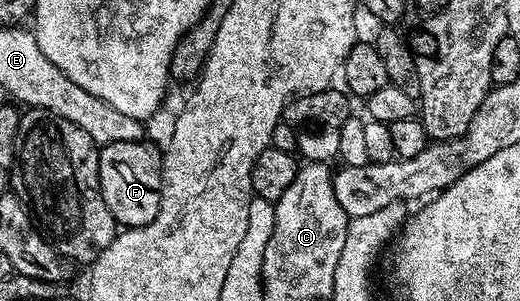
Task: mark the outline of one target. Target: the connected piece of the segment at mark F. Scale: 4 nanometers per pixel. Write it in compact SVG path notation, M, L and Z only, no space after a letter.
M143 138L136 142L112 142L98 149L98 177L102 197L123 229L148 226L148 222L152 222L160 210L163 149L148 141Z

